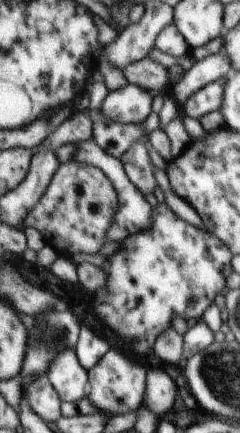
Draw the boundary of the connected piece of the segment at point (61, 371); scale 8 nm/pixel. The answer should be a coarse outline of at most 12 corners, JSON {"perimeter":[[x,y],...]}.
{"perimeter":[[71,349],[47,378],[69,404],[89,394],[89,372]]}

